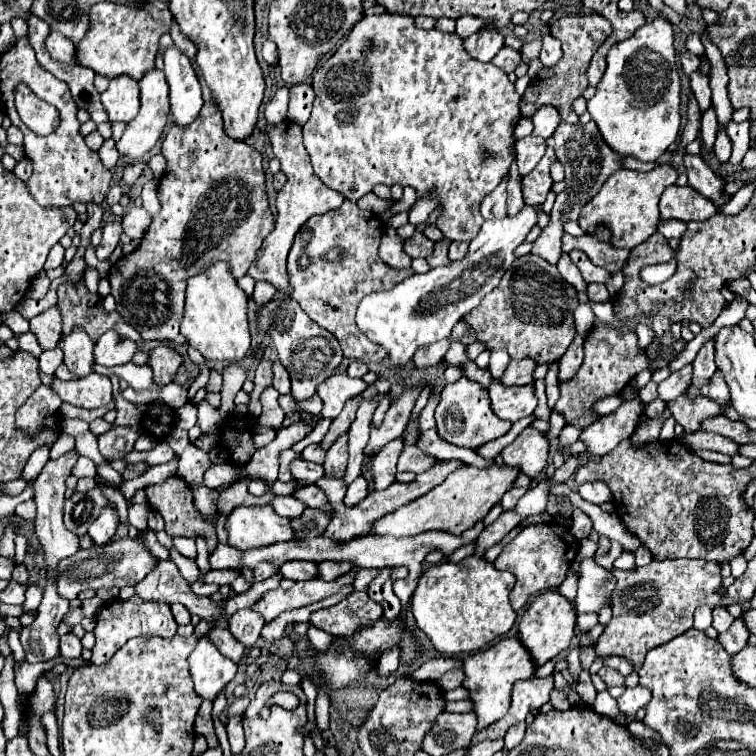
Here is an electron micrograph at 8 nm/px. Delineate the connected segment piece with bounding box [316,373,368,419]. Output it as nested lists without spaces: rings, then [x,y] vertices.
[[[334,373],[332,377],[328,377],[326,381],[322,381],[316,387],[316,395],[322,399],[324,409],[322,409],[322,417],[330,417],[334,419],[340,409],[344,407],[344,401],[348,397],[354,397],[356,393],[364,391],[368,385],[362,379],[352,379],[346,373]]]

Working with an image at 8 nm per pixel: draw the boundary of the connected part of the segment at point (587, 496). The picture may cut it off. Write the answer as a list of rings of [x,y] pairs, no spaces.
[[[592,481],[592,483],[584,483],[578,487],[578,493],[584,501],[590,501],[594,505],[602,505],[606,501],[612,501],[612,493],[608,489],[606,483],[600,481]]]

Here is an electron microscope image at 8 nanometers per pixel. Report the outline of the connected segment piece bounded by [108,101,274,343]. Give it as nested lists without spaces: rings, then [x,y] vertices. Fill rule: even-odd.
[[[214,101],[204,103],[196,121],[192,121],[188,127],[180,129],[178,123],[172,123],[162,141],[162,155],[168,161],[168,173],[158,185],[158,201],[162,209],[152,217],[140,247],[130,255],[124,255],[114,269],[110,267],[108,281],[112,287],[112,297],[116,299],[116,311],[124,317],[124,321],[140,331],[142,339],[186,343],[186,337],[180,333],[186,281],[192,275],[206,271],[216,261],[232,263],[232,275],[236,279],[246,275],[264,237],[272,231],[274,215],[268,207],[260,153],[248,143],[234,141],[224,133],[221,111]]]

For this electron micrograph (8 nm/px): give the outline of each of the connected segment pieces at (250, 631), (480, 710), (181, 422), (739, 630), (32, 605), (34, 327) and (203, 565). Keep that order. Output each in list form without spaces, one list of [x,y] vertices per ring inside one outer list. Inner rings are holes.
[[[242,609],[228,619],[228,631],[250,649],[256,645],[264,624],[256,613],[252,613],[252,609]]]
[[[518,637],[502,639],[496,645],[466,657],[462,667],[464,667],[464,675],[466,675],[466,679],[462,681],[462,687],[468,689],[468,693],[470,693],[468,699],[472,701],[472,711],[478,717],[478,727],[476,727],[478,731],[486,729],[488,725],[492,725],[494,721],[504,717],[510,709],[512,685],[518,679],[530,679],[536,673],[536,665],[532,663],[528,651],[518,641]]]
[[[189,403],[176,410],[176,427],[189,431],[197,423],[198,412],[195,405]]]
[[[734,619],[732,627],[728,631],[724,631],[724,633],[718,635],[718,641],[732,655],[732,653],[738,653],[740,649],[746,647],[748,637],[750,637],[750,633],[748,633],[744,621],[742,619]]]
[[[32,583],[26,587],[26,601],[24,601],[24,609],[26,611],[36,611],[38,605],[40,605],[40,599],[42,599],[42,587],[40,583]]]
[[[50,307],[48,311],[30,319],[30,331],[36,335],[38,343],[44,349],[54,349],[62,335],[62,317],[58,307]]]
[[[196,537],[195,543],[197,547],[196,563],[198,567],[200,568],[201,572],[204,574],[212,569],[208,561],[206,541],[204,541],[202,537]]]

